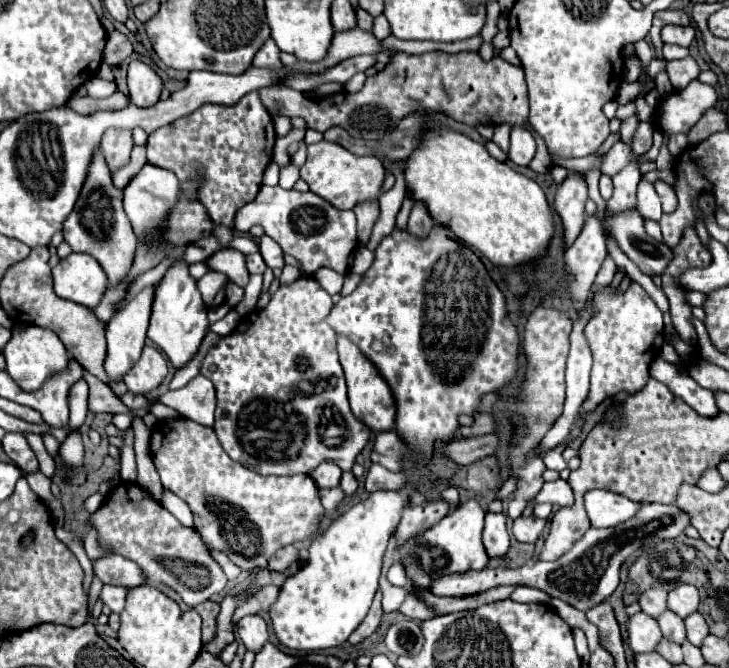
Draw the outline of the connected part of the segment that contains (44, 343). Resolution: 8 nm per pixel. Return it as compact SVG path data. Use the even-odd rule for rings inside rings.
M30 325L28 329L22 329L22 331L12 329L12 339L4 347L4 357L6 357L6 371L24 391L38 391L50 377L54 377L56 373L68 371L68 365L70 365L68 351L60 341L60 337L54 331L40 329L36 325Z

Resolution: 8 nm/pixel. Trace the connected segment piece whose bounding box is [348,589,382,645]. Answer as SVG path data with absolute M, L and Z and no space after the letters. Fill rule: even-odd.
M378 589L378 591L376 591L376 595L374 595L372 607L370 607L370 611L368 611L366 619L364 619L364 621L358 625L358 629L348 637L348 641L350 641L352 645L356 645L356 643L360 643L362 639L370 637L370 635L378 629L380 619L382 619L382 607L380 607L380 601L382 601L382 591Z

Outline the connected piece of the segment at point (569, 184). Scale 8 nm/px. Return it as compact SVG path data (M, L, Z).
M568 171L568 177L560 183L556 199L554 199L554 209L562 217L564 223L564 239L566 247L574 243L578 233L584 227L584 205L588 201L588 183L582 171Z

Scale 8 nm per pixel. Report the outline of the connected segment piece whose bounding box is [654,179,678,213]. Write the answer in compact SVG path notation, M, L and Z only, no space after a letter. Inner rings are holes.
M658 179L658 181L654 183L654 187L656 187L656 193L658 193L660 199L662 199L662 211L664 211L664 213L674 211L674 209L676 209L676 203L678 203L674 189L672 189L668 183L664 183L662 179Z

